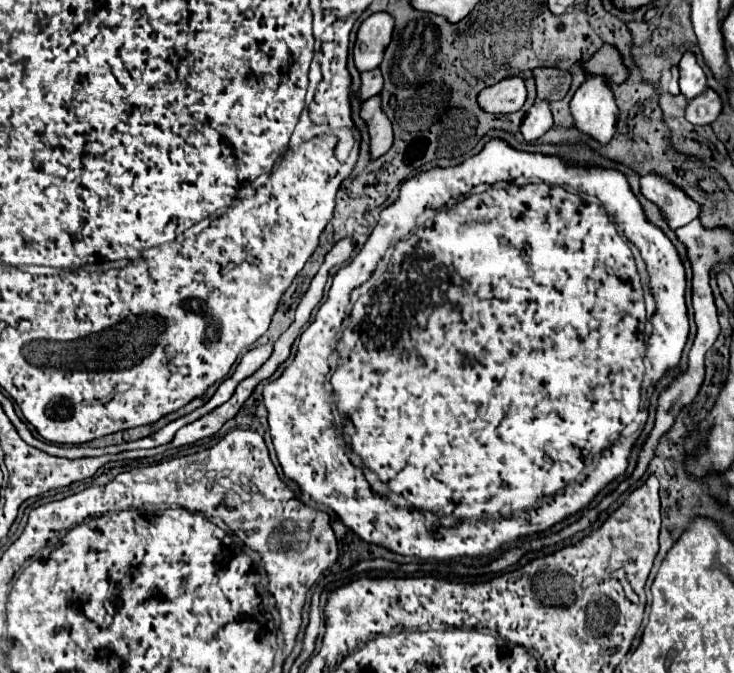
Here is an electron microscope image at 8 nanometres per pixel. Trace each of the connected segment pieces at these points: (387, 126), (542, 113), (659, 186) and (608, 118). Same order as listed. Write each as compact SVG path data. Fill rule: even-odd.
M379 96L369 98L363 106L359 116L365 120L367 128L369 128L369 152L371 152L371 160L377 160L379 156L383 156L391 144L393 144L393 130L391 130L391 122L389 118L383 114L381 110L381 100Z
M537 102L525 116L523 124L521 124L521 136L525 138L525 142L533 142L537 138L541 138L549 128L553 126L553 118L551 118L551 110L549 104Z
M647 174L641 178L639 186L641 194L661 210L661 216L671 230L677 230L697 218L697 202L693 202L683 190L677 190L673 184L665 182L663 176Z
M593 76L581 84L571 100L571 116L575 128L585 136L597 140L599 144L611 142L619 108L605 78Z

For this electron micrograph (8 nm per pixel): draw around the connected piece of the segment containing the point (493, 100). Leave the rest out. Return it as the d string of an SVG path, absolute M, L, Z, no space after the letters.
M515 76L511 80L501 80L495 86L489 86L479 92L477 102L489 114L511 114L521 110L525 104L525 80Z

